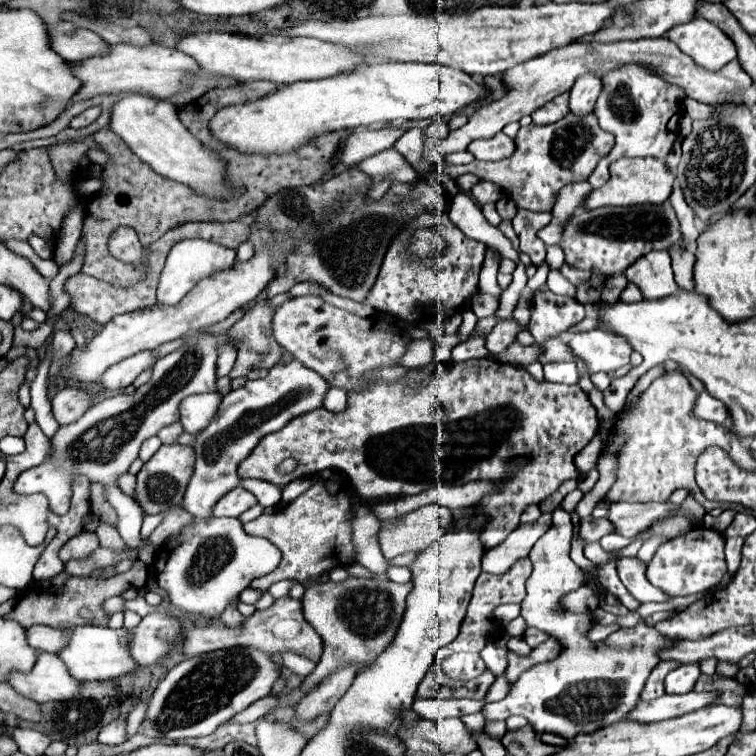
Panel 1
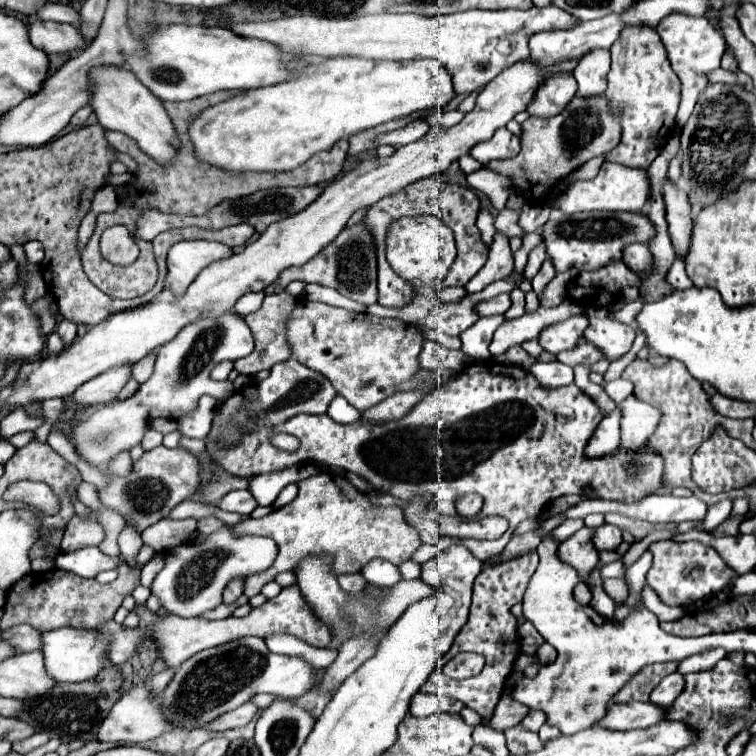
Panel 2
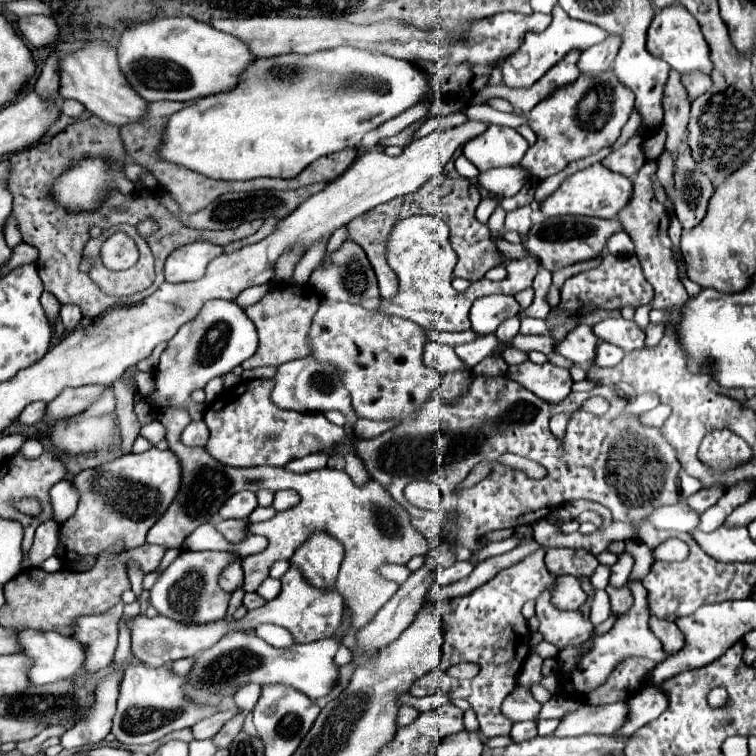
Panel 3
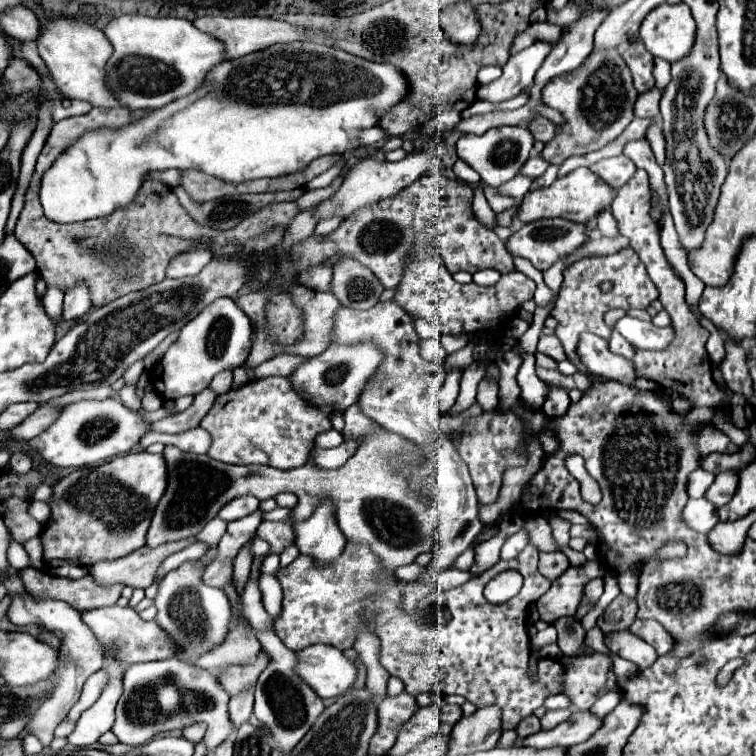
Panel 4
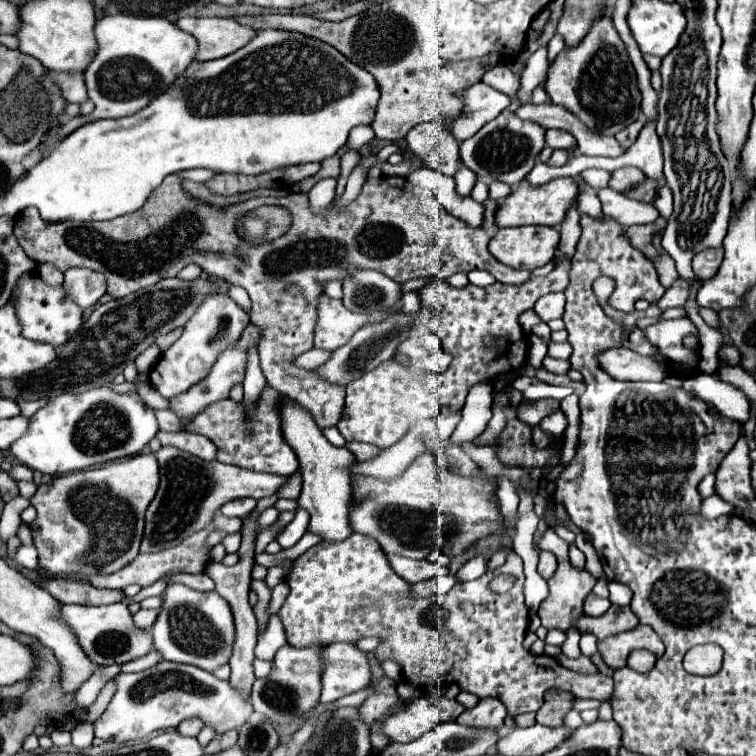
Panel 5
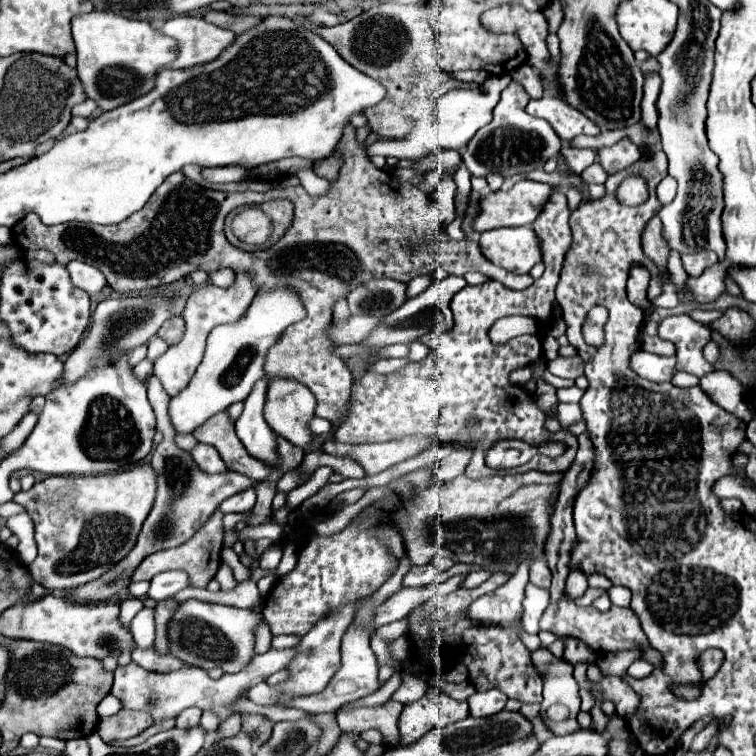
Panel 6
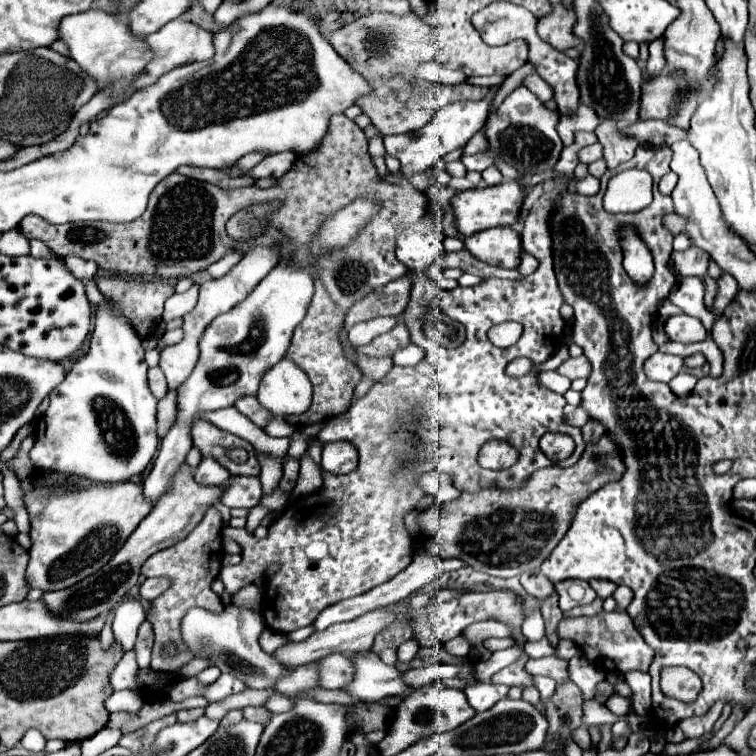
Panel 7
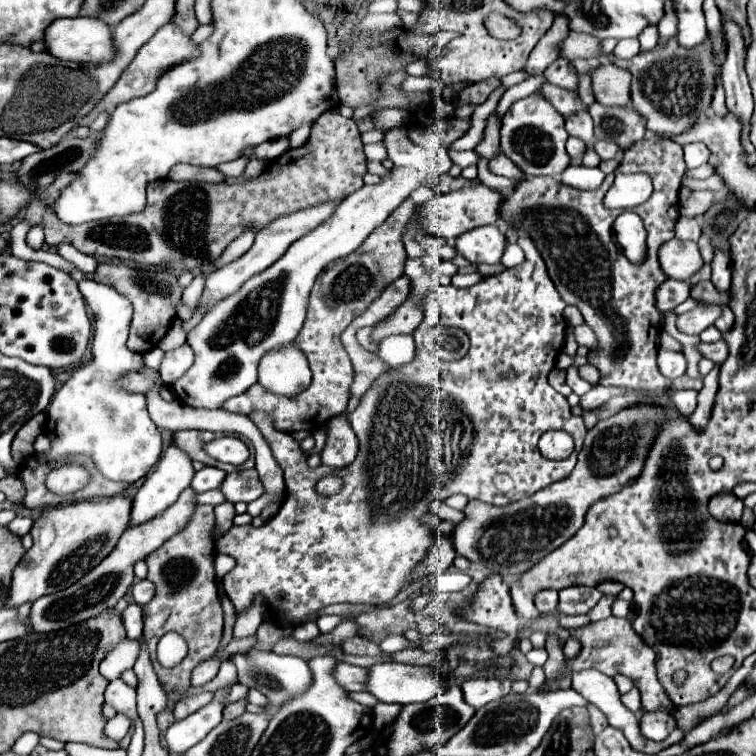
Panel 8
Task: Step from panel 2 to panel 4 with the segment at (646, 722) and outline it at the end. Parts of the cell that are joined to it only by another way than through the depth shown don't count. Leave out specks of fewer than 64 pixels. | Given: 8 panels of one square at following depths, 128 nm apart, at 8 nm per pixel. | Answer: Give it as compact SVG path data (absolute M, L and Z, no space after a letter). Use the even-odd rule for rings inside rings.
M572 712L572 716L564 722L560 722L552 730L540 730L538 734L528 736L522 740L526 746L574 746L580 742L586 742L600 726L604 718L592 714L592 712Z

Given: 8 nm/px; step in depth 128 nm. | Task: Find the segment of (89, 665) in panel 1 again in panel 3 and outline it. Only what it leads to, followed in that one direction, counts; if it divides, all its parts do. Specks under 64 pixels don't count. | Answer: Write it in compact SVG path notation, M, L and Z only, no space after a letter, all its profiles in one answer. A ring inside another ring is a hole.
M22 630L20 644L24 646L24 654L34 658L32 672L28 672L32 684L68 680L82 670L86 660L82 644L74 636L62 636L58 632Z

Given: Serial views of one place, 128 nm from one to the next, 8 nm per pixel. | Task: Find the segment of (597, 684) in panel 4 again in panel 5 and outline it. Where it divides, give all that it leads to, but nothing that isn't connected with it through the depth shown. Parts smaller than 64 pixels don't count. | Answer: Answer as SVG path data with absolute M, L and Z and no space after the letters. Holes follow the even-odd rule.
M560 654L558 660L560 660L562 666L566 666L568 670L574 670L574 672L578 672L578 674L596 674L596 672L598 672L598 668L594 666L594 662L592 662L588 656L580 656L580 658L576 658L576 660L570 660L570 658L566 658L564 654Z

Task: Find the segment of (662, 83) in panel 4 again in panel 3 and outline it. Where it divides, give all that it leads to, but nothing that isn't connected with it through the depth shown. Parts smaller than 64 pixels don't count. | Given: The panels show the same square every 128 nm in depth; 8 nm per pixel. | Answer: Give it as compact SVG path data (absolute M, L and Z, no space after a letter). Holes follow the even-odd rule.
M672 70L666 86L666 94L664 94L664 126L662 126L668 132L666 150L668 154L672 154L672 160L678 158L680 146L684 144L688 114L690 114L690 100L688 100L686 88L682 86L680 74Z

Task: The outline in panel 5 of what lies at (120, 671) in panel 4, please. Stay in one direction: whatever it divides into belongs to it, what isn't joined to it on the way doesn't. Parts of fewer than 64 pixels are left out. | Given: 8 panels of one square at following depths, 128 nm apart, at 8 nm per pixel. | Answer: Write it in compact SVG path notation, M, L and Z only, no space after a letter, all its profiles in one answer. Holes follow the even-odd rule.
M80 722L72 732L72 744L78 750L84 750L86 746L92 746L94 740L94 724L92 722Z

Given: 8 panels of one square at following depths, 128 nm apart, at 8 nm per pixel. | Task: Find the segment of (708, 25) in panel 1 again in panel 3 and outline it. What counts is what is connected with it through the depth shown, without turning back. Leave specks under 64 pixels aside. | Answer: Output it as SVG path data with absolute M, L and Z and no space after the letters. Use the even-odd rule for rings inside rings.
M672 4L662 8L654 20L652 30L648 30L648 50L668 62L678 74L690 74L690 72L712 72L712 60L710 60L710 48L708 42L700 30L698 20L680 4Z

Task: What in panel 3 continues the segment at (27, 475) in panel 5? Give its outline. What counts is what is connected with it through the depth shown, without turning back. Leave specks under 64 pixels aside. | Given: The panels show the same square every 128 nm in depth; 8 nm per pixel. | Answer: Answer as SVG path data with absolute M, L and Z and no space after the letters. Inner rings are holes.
M29 438L20 451L26 458L34 459L40 456L43 450L43 445L38 438Z

